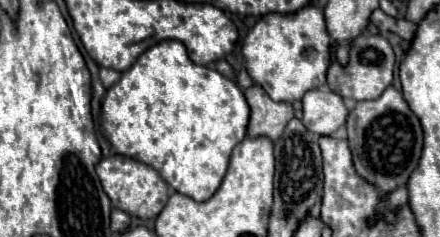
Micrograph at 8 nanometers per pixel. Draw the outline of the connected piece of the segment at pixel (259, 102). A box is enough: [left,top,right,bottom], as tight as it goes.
[244,85,294,141]

